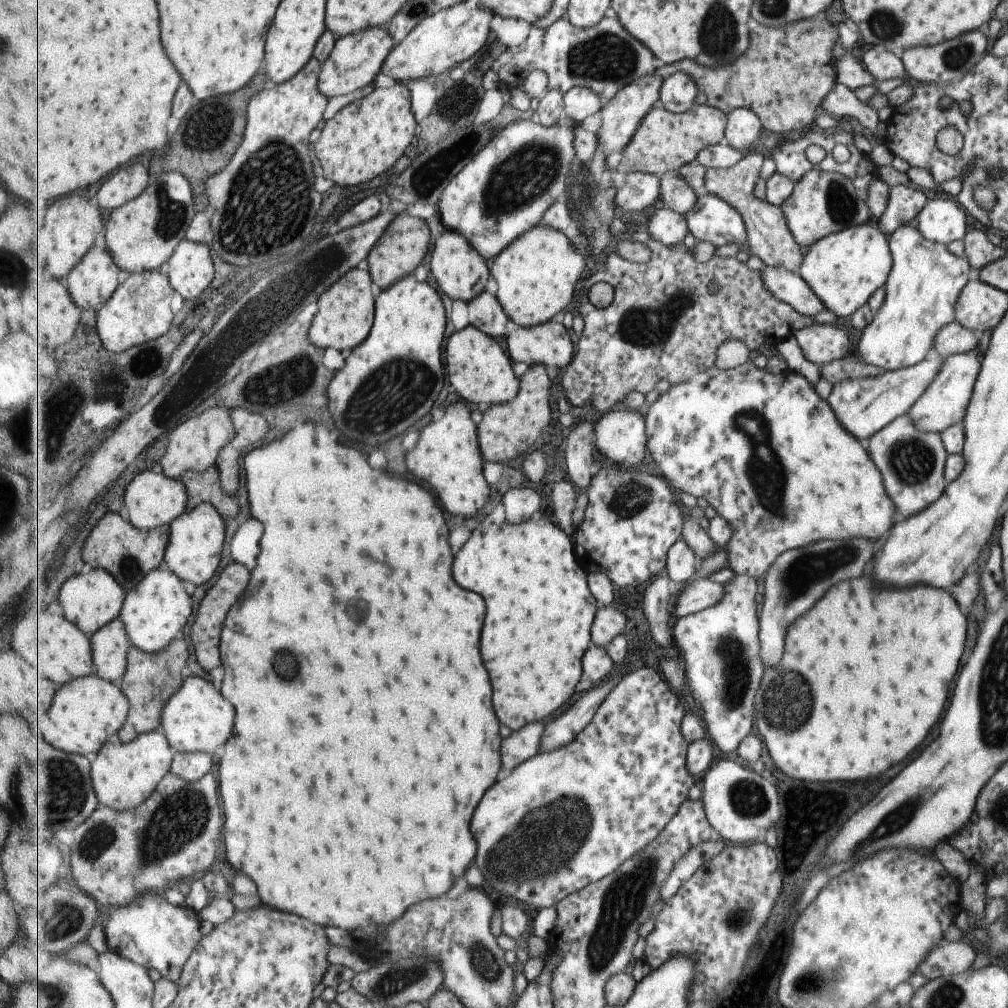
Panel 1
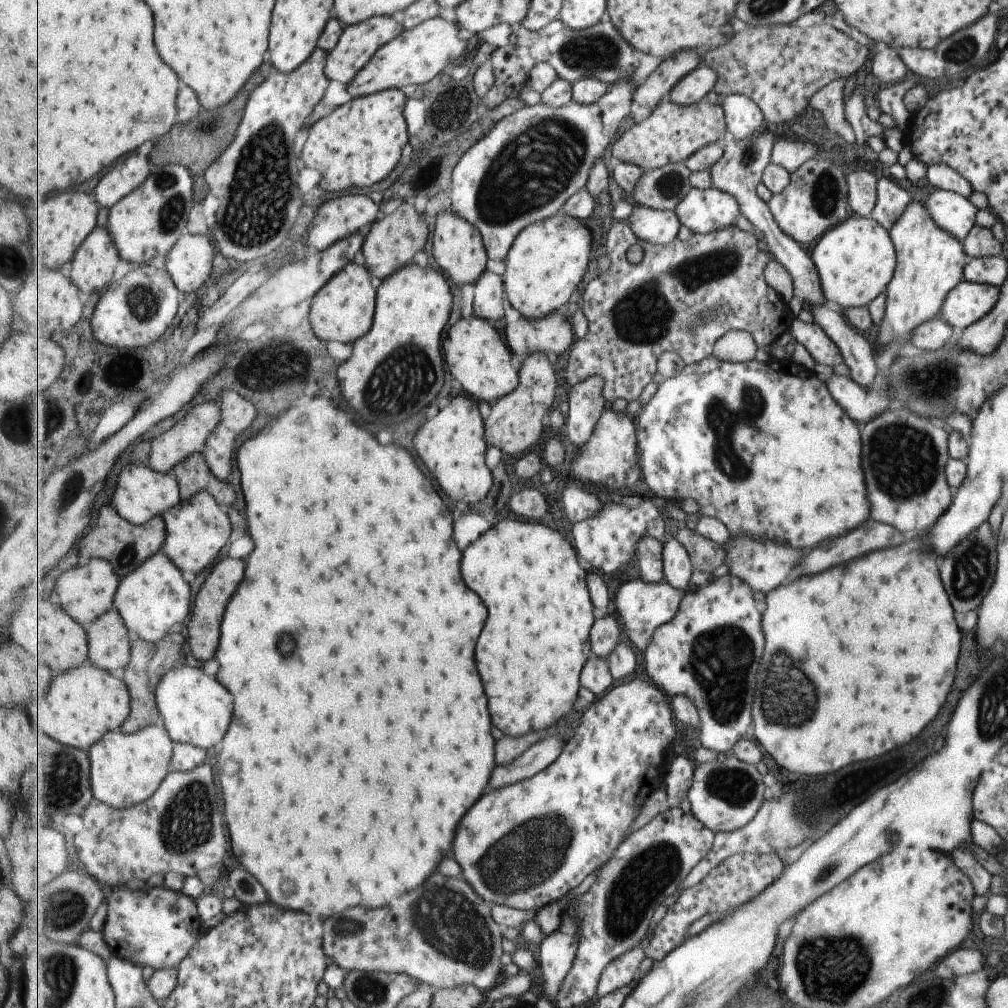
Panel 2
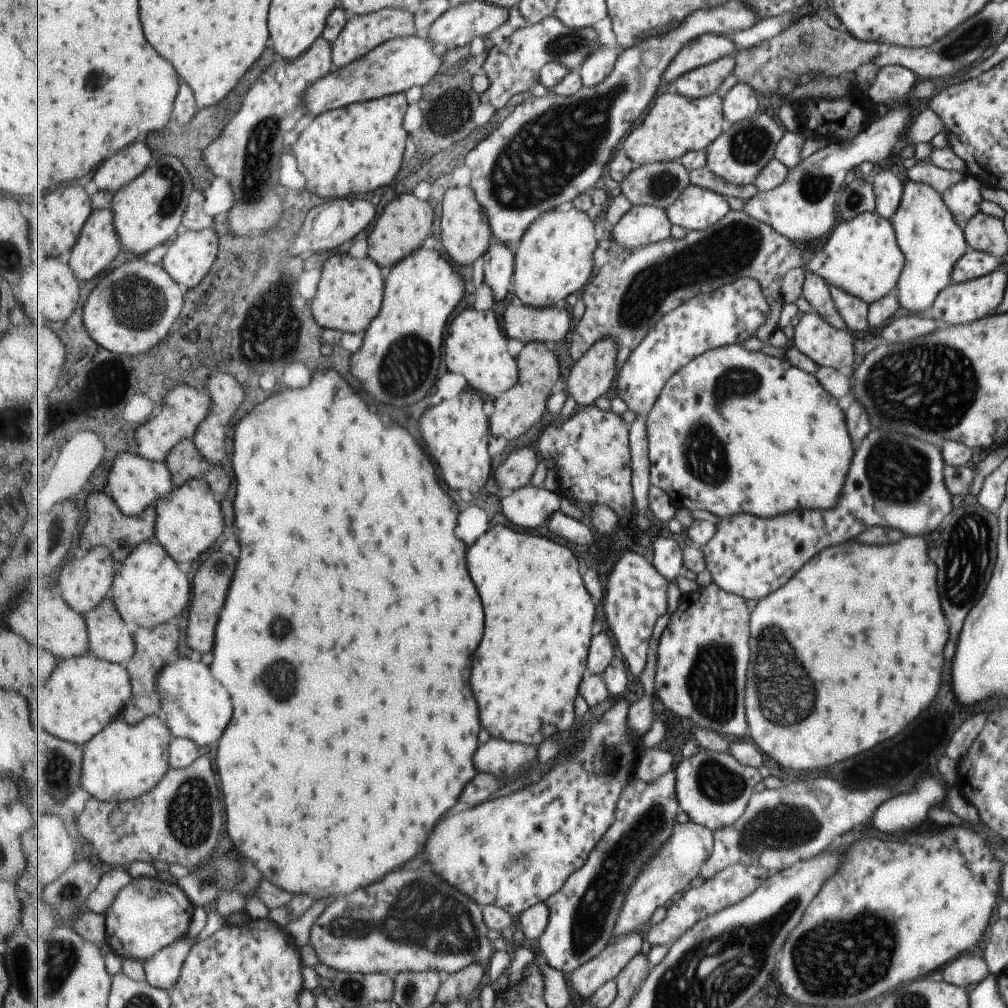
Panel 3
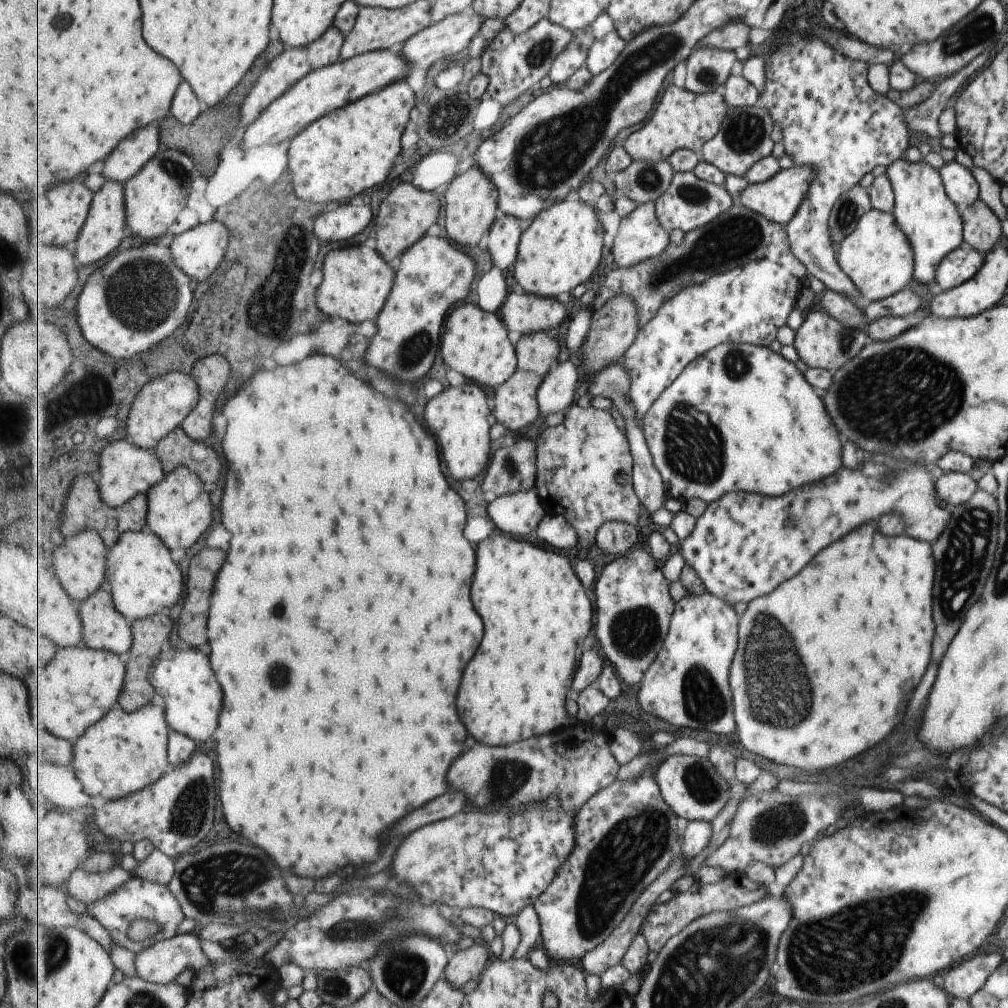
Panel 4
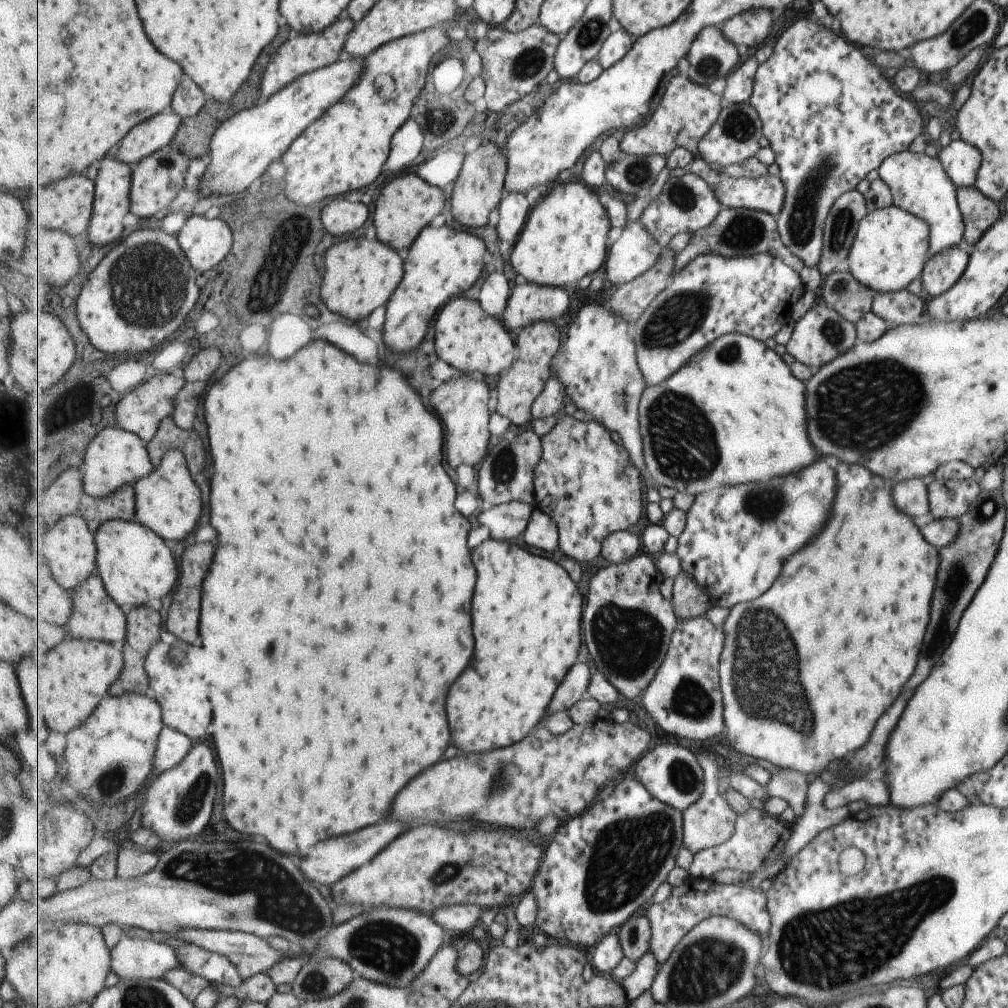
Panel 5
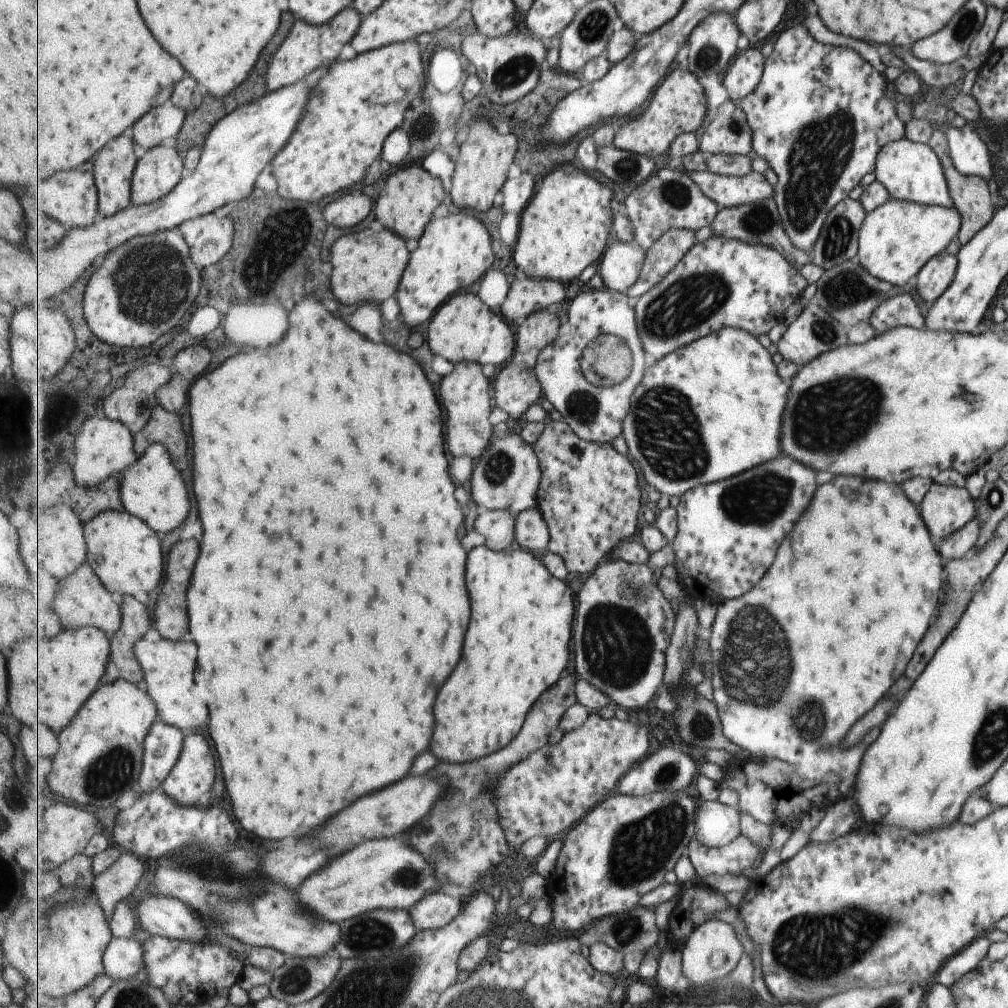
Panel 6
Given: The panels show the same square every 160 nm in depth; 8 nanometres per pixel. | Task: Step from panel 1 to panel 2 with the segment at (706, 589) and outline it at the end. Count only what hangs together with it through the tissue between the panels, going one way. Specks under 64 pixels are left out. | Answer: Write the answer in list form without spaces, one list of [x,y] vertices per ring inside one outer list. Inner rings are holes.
[[[639,575],[638,579],[625,581],[613,598],[613,608],[620,614],[623,626],[630,642],[643,655],[650,645],[651,639],[661,625],[670,623],[681,609],[682,600],[693,587],[677,589],[663,580],[661,583],[649,583]]]

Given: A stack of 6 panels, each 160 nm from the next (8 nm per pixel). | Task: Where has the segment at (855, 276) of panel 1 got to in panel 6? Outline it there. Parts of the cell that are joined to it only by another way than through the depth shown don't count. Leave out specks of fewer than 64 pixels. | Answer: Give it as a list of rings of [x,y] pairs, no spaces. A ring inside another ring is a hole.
[[[890,198],[867,212],[859,226],[857,262],[873,278],[903,288],[937,254],[946,251],[959,231],[959,214],[945,206],[921,206]]]

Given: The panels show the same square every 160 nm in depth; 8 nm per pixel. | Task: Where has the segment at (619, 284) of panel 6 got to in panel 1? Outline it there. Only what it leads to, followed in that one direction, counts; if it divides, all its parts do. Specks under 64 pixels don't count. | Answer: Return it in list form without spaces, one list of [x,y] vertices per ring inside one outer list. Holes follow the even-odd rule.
[[[665,206],[650,216],[646,226],[650,236],[664,245],[683,242],[690,232],[686,216]]]

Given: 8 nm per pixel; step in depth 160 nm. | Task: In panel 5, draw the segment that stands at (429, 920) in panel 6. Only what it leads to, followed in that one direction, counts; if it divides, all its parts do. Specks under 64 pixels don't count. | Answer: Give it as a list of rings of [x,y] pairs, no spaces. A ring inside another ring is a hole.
[[[458,904],[440,906],[434,910],[431,918],[442,926],[445,932],[454,934],[470,934],[471,929],[477,922],[483,910],[479,905]]]

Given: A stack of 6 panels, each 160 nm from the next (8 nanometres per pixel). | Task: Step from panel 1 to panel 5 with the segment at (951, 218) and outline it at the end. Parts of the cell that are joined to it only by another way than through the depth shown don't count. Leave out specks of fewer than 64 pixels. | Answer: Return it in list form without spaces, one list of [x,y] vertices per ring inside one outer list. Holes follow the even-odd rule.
[[[961,139],[950,140],[939,150],[938,159],[955,188],[973,185],[980,165],[980,152],[972,144]]]

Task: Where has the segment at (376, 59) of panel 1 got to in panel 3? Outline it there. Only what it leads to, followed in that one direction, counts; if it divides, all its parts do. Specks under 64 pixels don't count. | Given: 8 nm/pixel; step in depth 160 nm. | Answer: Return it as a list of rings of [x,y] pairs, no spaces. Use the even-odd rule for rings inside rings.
[[[387,7],[368,15],[350,16],[341,36],[333,43],[335,67],[343,68],[351,65],[359,58],[365,57],[373,49],[377,49],[384,42],[415,34],[419,34],[419,30],[416,27],[414,12],[409,8]]]

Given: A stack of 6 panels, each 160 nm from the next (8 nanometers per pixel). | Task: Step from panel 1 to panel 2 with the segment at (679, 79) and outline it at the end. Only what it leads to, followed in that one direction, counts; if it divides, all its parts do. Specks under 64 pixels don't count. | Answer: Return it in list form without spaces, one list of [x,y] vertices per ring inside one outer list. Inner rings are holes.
[[[701,65],[684,76],[670,92],[670,98],[681,106],[694,105],[706,98],[718,84],[719,73],[709,65]]]

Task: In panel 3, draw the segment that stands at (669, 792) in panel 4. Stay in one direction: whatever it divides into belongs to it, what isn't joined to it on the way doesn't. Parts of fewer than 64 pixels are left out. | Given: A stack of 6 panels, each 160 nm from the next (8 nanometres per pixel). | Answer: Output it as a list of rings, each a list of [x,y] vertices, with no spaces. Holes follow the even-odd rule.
[[[703,748],[692,757],[679,760],[675,770],[681,809],[689,820],[712,831],[734,823],[744,813],[755,786],[763,780],[759,770],[741,764],[733,755]]]

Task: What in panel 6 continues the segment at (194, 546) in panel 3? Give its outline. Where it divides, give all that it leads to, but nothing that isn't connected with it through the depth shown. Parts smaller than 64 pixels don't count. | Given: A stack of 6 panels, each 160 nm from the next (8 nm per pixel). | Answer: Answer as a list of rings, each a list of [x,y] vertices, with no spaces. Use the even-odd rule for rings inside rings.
[[[154,443],[139,456],[138,462],[118,475],[121,480],[123,507],[135,517],[141,518],[155,533],[168,533],[185,522],[191,510],[189,492],[185,480],[160,443]]]

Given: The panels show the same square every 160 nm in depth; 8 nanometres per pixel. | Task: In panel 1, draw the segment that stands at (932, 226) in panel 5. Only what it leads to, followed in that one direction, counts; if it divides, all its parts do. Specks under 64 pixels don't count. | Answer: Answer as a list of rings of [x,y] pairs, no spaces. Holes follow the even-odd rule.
[[[914,224],[898,226],[888,238],[888,249],[892,265],[884,287],[884,301],[874,314],[871,322],[861,331],[859,342],[854,346],[857,356],[865,363],[875,364],[877,368],[892,371],[899,367],[908,367],[923,360],[931,348],[935,333],[954,320],[954,304],[962,286],[973,275],[966,259],[957,257],[941,243],[928,241],[921,236]]]

